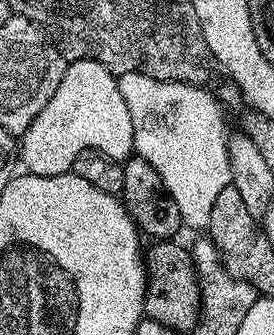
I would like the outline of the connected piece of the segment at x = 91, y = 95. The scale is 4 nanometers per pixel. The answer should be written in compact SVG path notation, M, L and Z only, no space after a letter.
M71 61L67 64L64 71L64 79L60 79L60 87L56 87L56 95L52 95L52 99L48 99L48 104L44 107L44 111L40 111L40 115L36 115L36 119L32 119L32 123L20 135L20 161L24 166L25 172L35 173L41 177L48 175L60 175L61 173L69 173L73 170L74 161L81 155L83 149L94 149L97 153L102 153L110 158L115 163L122 163L127 160L135 152L133 141L133 127L132 117L129 114L127 103L121 94L120 87L118 86L119 78L115 74L108 72L105 67L95 61Z

